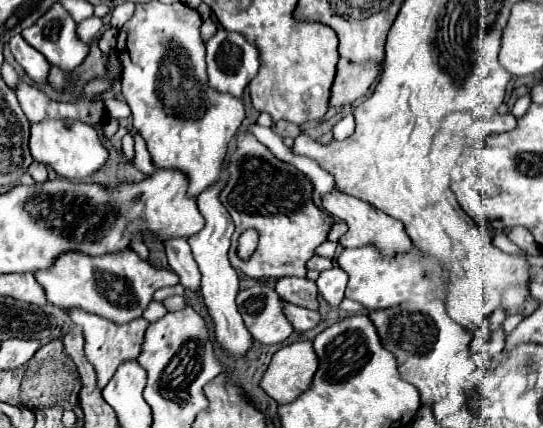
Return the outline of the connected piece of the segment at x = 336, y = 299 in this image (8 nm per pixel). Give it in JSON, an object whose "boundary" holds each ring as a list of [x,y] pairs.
{"boundary":[[[337,266],[323,270],[321,276],[317,278],[317,290],[331,308],[339,308],[343,300],[345,284],[347,284],[347,274]]]}

